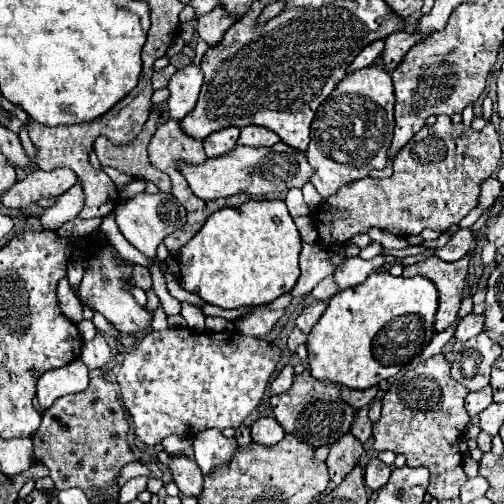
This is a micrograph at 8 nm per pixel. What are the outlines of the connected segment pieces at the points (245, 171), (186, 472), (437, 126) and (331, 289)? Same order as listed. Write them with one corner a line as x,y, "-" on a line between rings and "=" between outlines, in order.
277,142
269,148
253,148
253,146
237,146
233,152
209,158
201,166
181,166
183,176
187,178
191,190
201,200
217,200
235,194
249,194
249,196
265,196
271,192
283,192
289,188
303,188
303,184
315,174
311,164
305,158
305,152
=
159,452
157,458
169,466
175,484
179,486
181,494
185,496
195,496
199,498
199,494
203,492
203,474
199,472
199,466
195,464
195,460
179,456
179,458
169,458
167,452
=
437,116
433,126
423,126
395,156
393,176
387,179
375,179
367,176
345,184
335,196
325,200
325,208
313,210
313,222
319,232
319,242
325,246
345,244
351,236
367,232
369,228
381,228
395,236
411,236
421,234
423,228
431,228
437,232
447,230
451,224
457,224
461,218
469,214
477,206
481,184
493,176
501,160
501,144
499,136
491,122
481,132
463,130
463,126
455,126
451,118
=
327,276
325,280
321,280
321,282
313,288
311,296
313,296
315,300
329,300
329,298
333,298
337,292
339,292
339,288
337,288
333,276

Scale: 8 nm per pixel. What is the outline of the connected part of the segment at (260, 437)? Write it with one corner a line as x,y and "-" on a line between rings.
271,416
255,420
253,426
251,426
251,438
253,438
253,442
263,444
263,446
273,446
273,444
281,442
283,436
285,436
283,428

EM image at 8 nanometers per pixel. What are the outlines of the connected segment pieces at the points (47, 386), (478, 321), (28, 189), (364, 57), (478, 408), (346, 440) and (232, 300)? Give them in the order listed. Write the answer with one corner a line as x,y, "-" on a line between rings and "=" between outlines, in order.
75,358
73,362
55,368
55,370
47,370
43,374
37,376
37,398
43,410
47,410
57,398
65,396
65,394
75,394
75,392
83,392
89,384
89,370
85,368
85,364
=
469,314
469,316
465,316
465,318
459,322
457,330
455,330
455,338
461,340
461,342
465,342
465,340
469,340
469,338
481,334
481,330
483,330
483,322
485,322
483,316
477,316
477,314
=
55,168
51,172
33,170
25,180
17,180
3,196
1,202
7,208
27,208
41,198
55,198
67,192
77,182
77,176
69,168
=
375,40
375,42
371,42
367,48
363,48
361,52
359,52
359,56
353,60
353,64
351,64
351,70
359,70
359,68
365,68
365,66
371,66
375,60
377,60
377,56
383,52
383,46
385,46
385,40
=
491,386
483,388
479,392
469,392
465,398
465,410
469,416
477,416
483,412
483,408
487,408
491,404
=
345,434
339,442
335,442
327,456
327,468
331,480
335,484
341,484
343,478
357,466
361,454
363,454
363,444
353,434
=
249,200
239,208
215,212
203,228
181,250
181,288
201,296
205,302
221,308
263,306
293,290
299,280
301,236
283,200

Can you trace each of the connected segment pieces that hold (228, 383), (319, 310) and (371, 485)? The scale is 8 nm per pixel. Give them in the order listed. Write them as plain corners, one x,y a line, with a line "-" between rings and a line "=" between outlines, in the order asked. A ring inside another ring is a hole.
167,328
163,332
149,332
141,338
131,352
125,354
123,366
117,374
123,402
133,418
135,436
145,444
159,444
165,436
177,434
193,438
203,428
239,428
243,420
261,402
265,386
279,362
279,348
251,336
243,336
235,330
207,334
193,332
189,328
=
313,302
311,306
307,306
299,316
297,316
297,328
303,334
309,334
313,330
313,326
317,324
317,320
323,316
325,312
325,304
323,302
=
373,458
365,468
365,484
373,492
379,490
381,486
385,486
389,476
391,476
391,468
387,464
383,464
379,458

